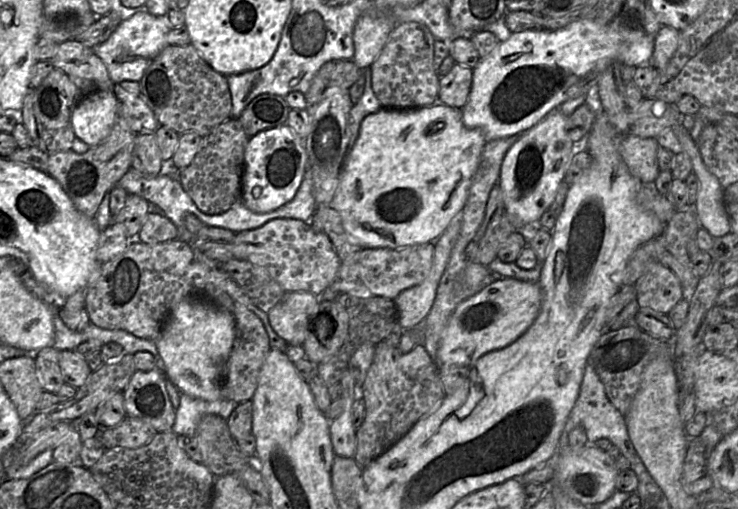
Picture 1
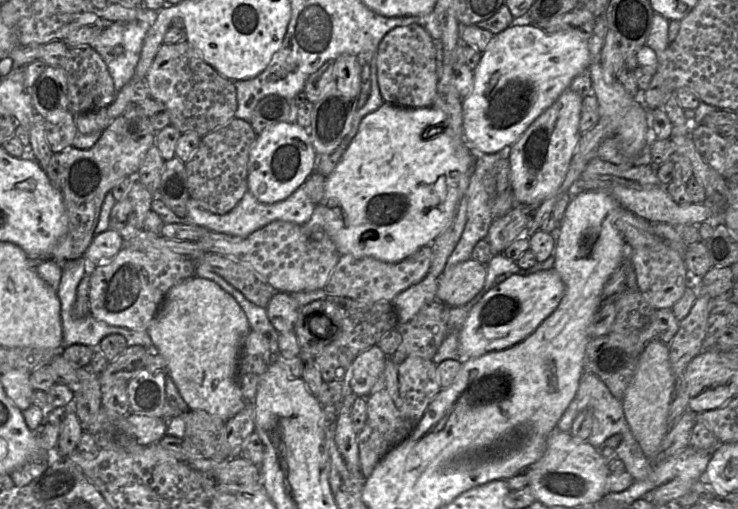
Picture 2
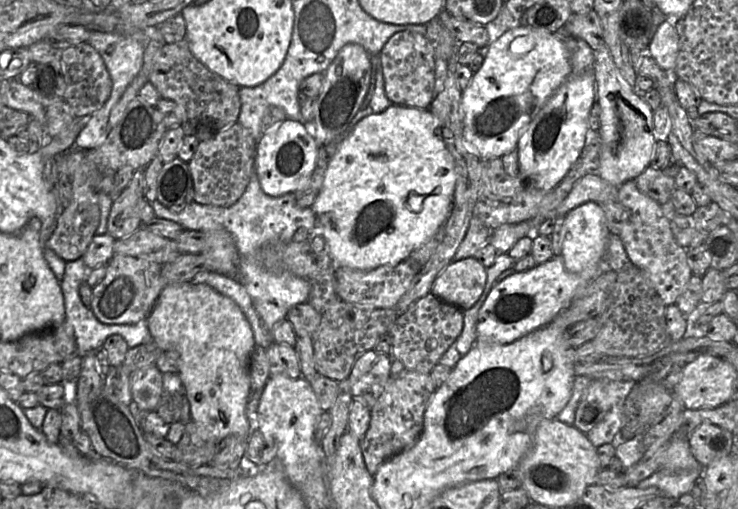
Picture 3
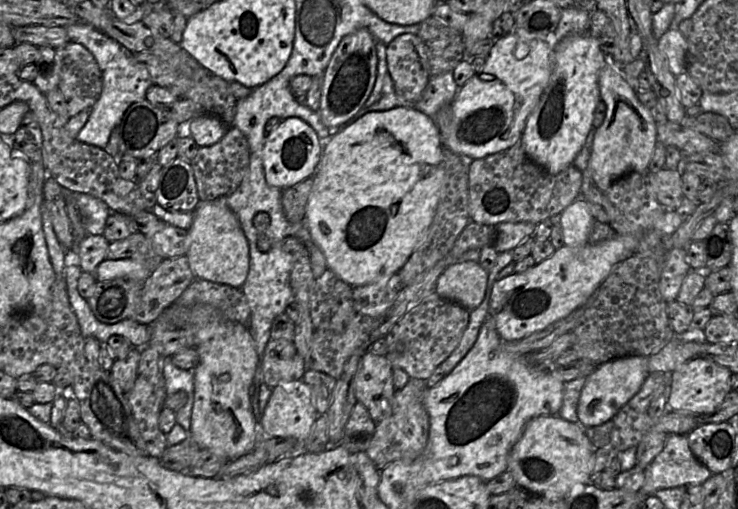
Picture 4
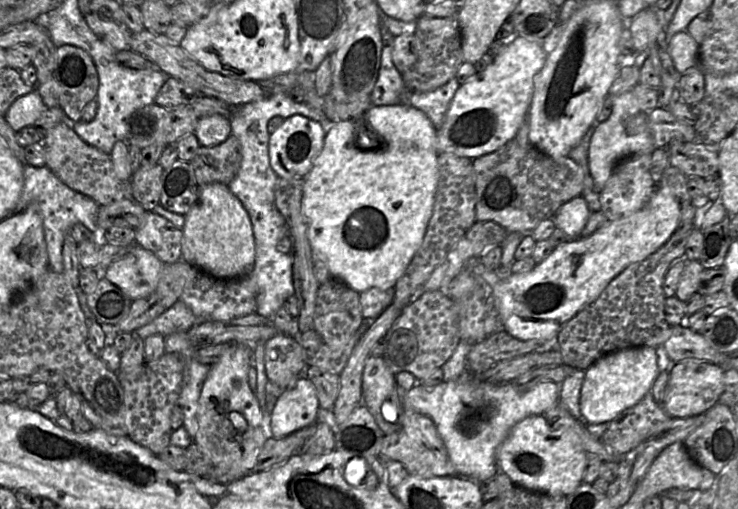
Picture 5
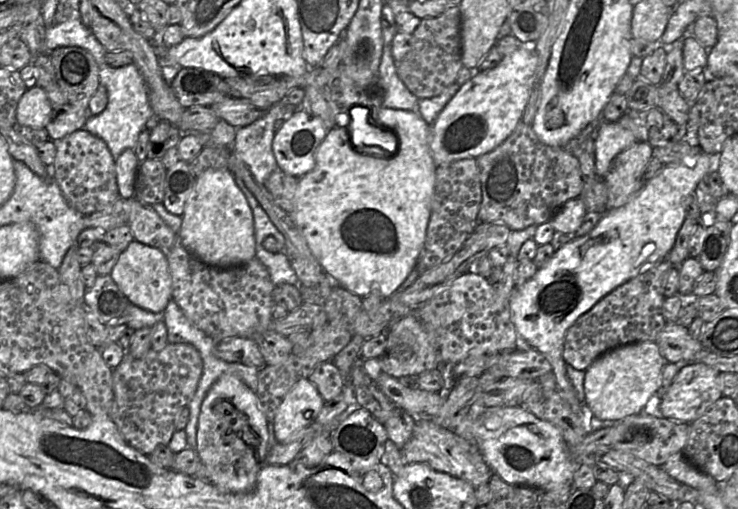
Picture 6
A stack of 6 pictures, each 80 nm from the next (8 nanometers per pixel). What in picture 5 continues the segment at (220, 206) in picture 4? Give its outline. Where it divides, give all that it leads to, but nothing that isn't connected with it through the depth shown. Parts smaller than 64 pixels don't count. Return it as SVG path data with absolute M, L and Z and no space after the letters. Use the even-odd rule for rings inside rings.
M221 183L198 187L198 197L184 215L181 259L215 279L248 276L255 261L255 243L249 215L240 200Z

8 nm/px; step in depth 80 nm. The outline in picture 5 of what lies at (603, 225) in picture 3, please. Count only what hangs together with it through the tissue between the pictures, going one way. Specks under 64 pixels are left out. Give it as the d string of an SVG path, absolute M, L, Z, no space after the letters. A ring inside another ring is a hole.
M580 195L564 203L553 220L573 240L580 237L590 214L587 201Z

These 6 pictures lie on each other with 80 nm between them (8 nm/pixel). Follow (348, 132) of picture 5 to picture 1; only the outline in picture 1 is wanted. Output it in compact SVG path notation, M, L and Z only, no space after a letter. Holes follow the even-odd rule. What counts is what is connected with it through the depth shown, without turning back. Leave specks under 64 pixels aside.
M439 101L418 109L381 108L363 119L329 206L340 214L344 229L361 248L434 245L453 217L463 210L486 143L480 129L464 125L460 109Z

